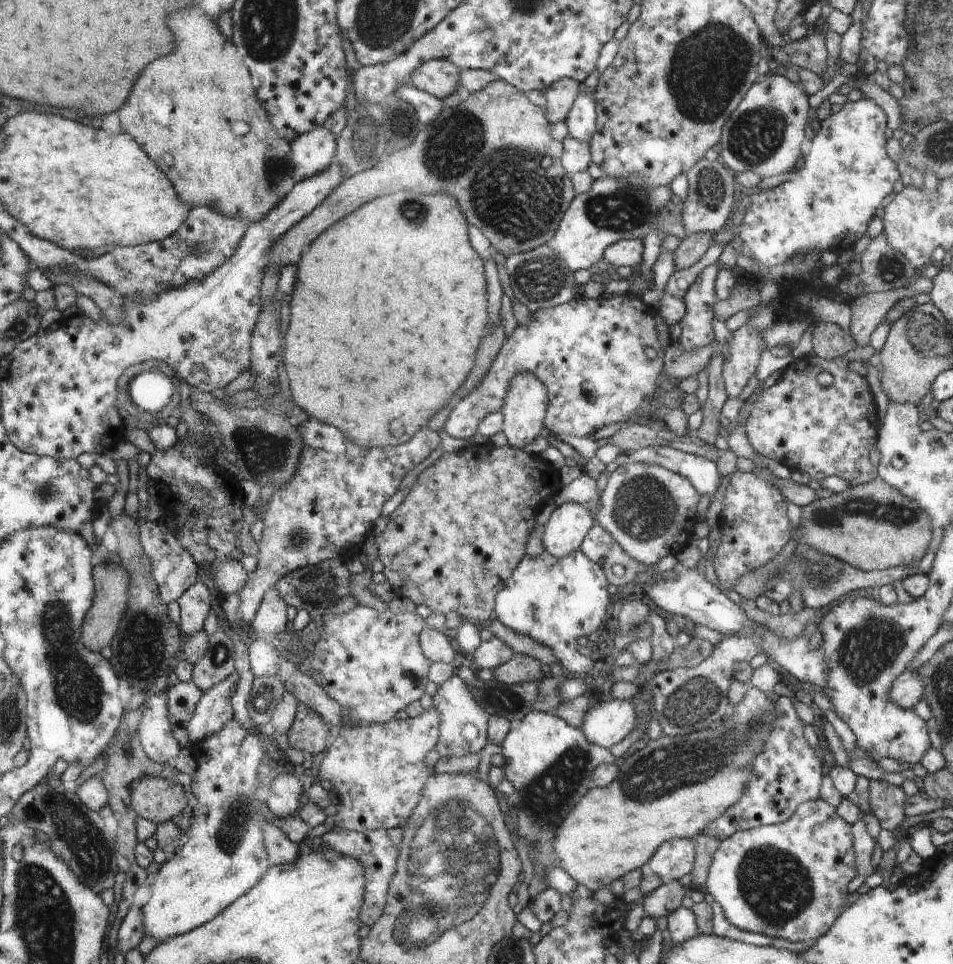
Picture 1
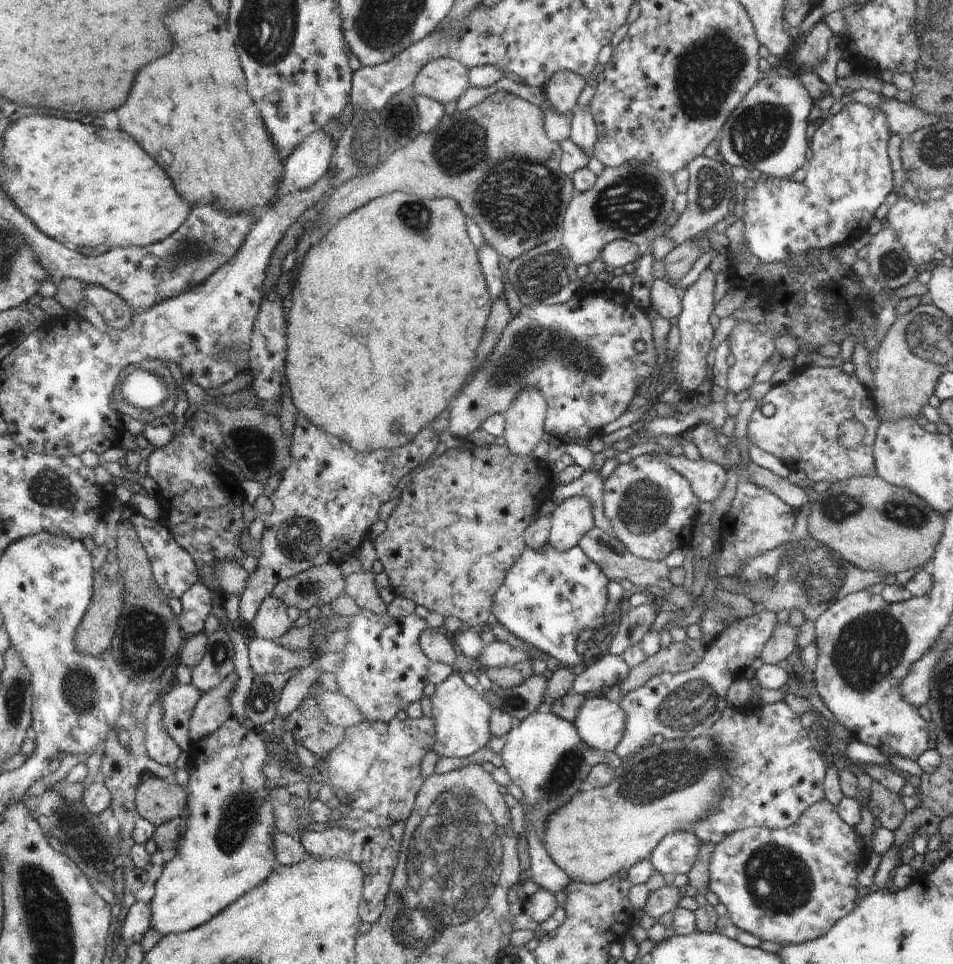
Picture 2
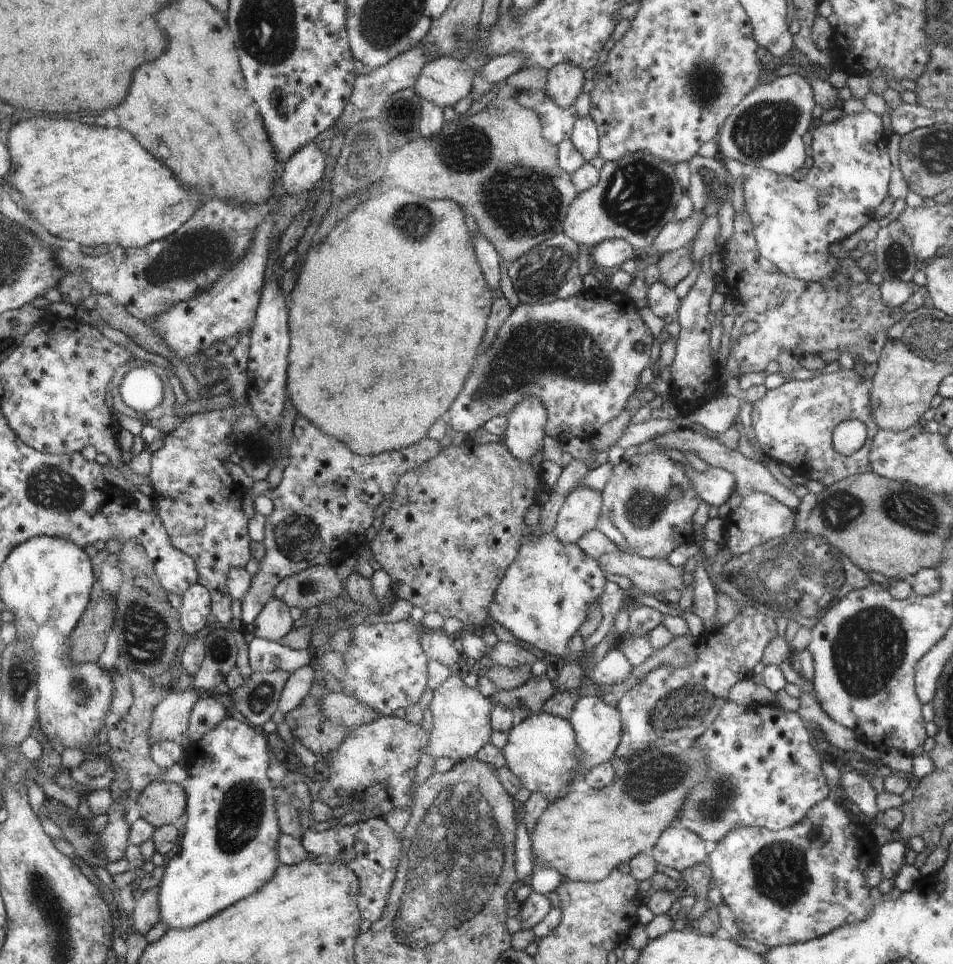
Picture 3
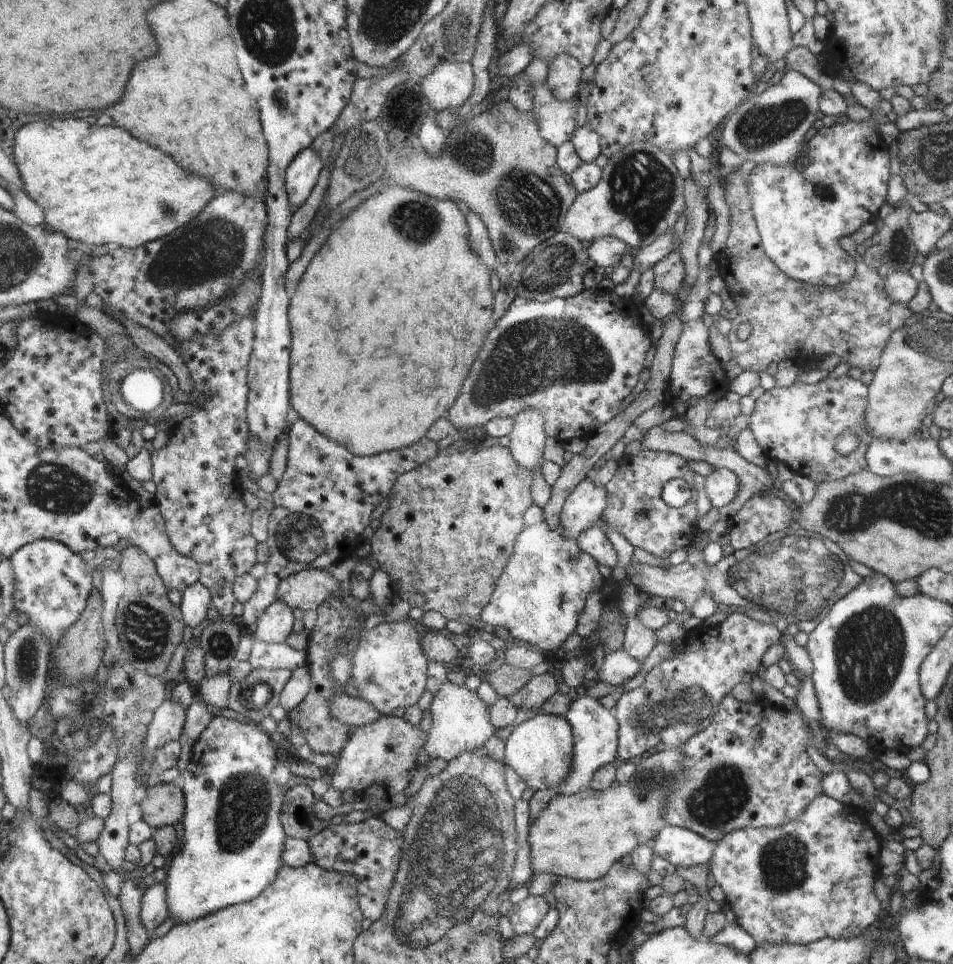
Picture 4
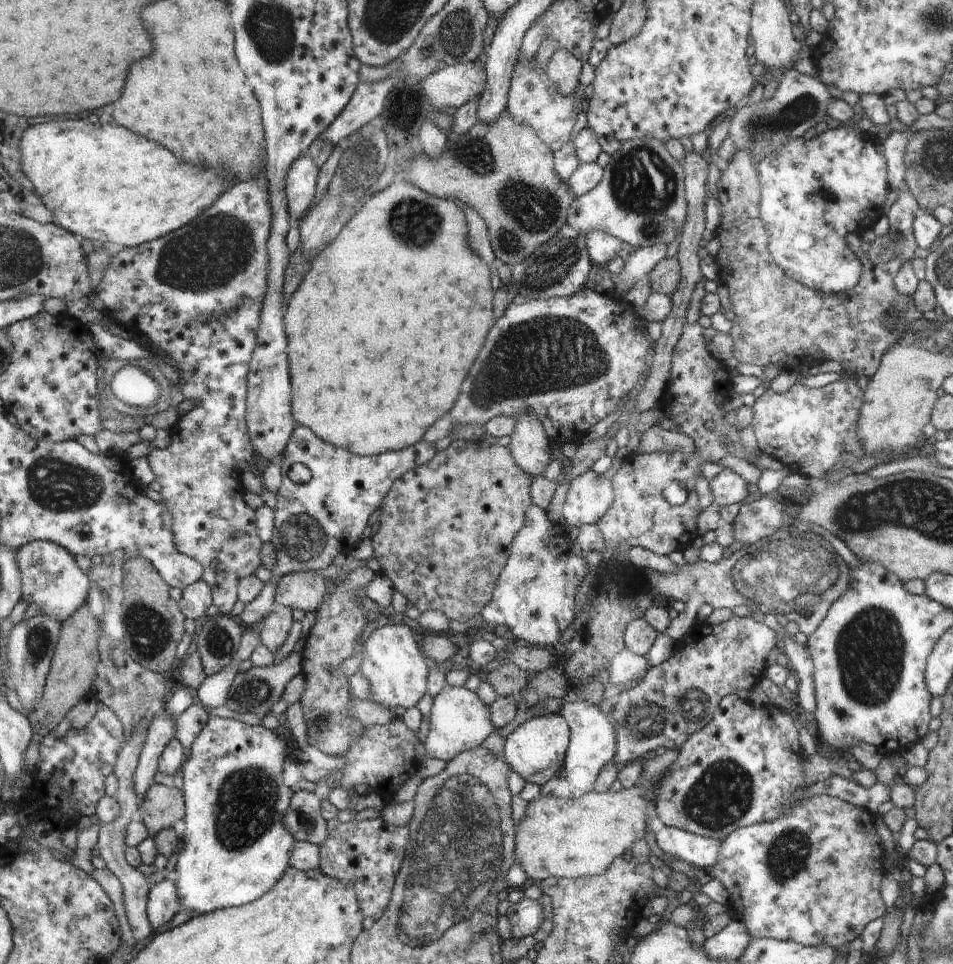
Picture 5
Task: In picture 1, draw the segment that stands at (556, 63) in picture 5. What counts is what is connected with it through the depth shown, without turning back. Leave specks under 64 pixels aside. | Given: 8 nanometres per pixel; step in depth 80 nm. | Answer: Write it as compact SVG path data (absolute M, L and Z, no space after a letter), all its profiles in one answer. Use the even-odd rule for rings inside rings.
M564 77L544 91L547 98L547 104L544 107L545 115L551 125L568 118L573 104L578 100L578 88L580 84L577 80Z

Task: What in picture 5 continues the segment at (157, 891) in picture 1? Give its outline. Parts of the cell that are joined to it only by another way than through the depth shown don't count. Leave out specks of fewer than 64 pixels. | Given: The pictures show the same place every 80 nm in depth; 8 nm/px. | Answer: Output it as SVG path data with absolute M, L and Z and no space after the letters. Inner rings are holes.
M210 717L206 723L204 730L197 736L196 742L190 749L189 755L185 760L182 768L183 793L186 799L186 818L185 830L183 832L184 848L178 855L178 862L172 874L176 886L176 894L179 896L183 908L194 910L194 914L209 913L218 909L230 907L239 907L260 899L262 895L270 891L281 880L290 867L289 860L294 841L296 838L289 832L284 824L284 812L289 810L290 796L292 790L282 781L282 765L286 758L286 742L282 738L278 738L272 730L264 727L264 725L249 725L240 722L239 719L225 719L222 717Z

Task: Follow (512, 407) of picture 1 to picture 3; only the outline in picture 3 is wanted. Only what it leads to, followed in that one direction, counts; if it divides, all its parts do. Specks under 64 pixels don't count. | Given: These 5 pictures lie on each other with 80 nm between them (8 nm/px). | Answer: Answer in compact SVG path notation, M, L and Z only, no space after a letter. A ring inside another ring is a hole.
M527 396L517 404L507 416L507 427L503 434L510 452L523 461L530 461L534 454L542 450L546 424L546 409L535 396Z

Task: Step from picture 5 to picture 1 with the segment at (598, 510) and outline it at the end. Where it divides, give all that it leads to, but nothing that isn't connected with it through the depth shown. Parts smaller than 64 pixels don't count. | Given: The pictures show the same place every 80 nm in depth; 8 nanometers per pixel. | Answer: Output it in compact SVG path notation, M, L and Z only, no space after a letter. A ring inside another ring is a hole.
M567 502L558 505L545 524L542 542L545 551L553 557L562 558L580 548L582 538L592 530L594 518L590 510L580 503Z

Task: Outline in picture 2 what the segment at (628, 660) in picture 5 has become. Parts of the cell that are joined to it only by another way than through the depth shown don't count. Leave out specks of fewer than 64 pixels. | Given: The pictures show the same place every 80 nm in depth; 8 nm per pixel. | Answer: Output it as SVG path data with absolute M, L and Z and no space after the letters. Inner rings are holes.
M608 654L600 658L593 665L584 667L576 673L570 693L586 695L593 691L608 690L613 686L618 686L628 678L630 669L621 656Z

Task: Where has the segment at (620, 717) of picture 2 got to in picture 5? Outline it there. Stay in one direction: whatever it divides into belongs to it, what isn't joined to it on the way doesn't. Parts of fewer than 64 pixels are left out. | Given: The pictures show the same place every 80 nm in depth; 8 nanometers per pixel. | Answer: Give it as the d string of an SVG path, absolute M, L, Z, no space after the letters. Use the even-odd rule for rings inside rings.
M568 697L564 699L559 712L570 730L572 738L569 740L569 755L567 756L566 776L564 769L556 774L548 783L541 786L541 796L557 796L568 799L576 799L594 790L597 776L606 763L609 763L616 755L616 721L611 714L605 714L598 705L593 705L584 699Z

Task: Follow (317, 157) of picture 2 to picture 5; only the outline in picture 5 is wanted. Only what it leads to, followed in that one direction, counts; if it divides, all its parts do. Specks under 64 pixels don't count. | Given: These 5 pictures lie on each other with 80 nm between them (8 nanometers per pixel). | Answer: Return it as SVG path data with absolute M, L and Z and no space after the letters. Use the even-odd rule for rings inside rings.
M306 152L290 168L285 192L288 194L289 223L292 228L299 226L306 208L314 200L316 174L318 174L318 168L314 166L314 162Z

